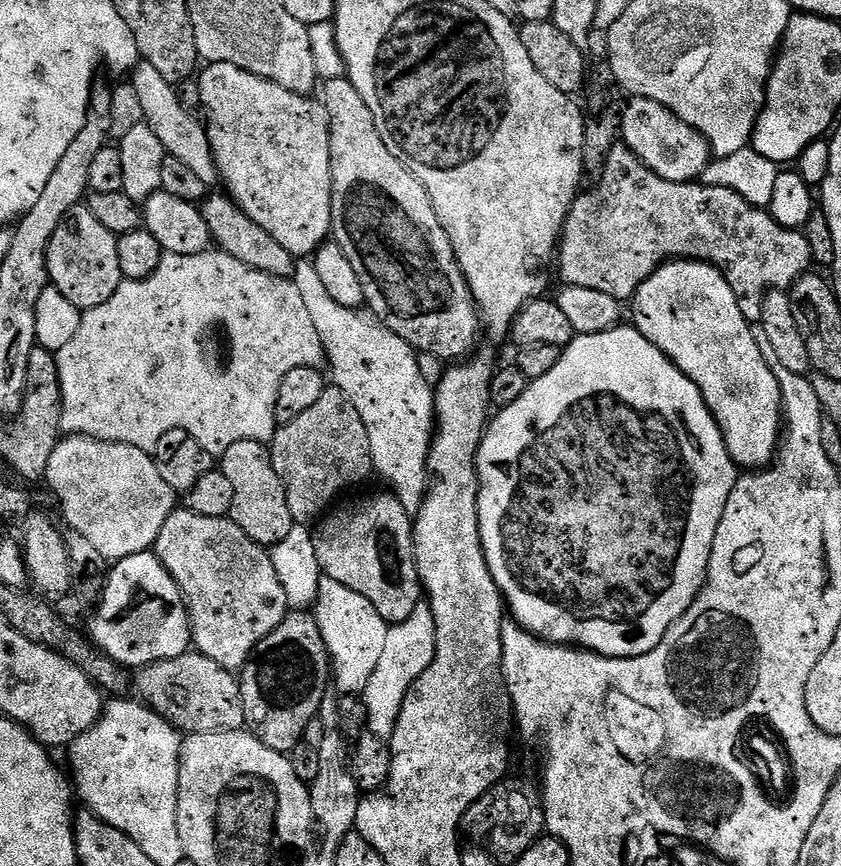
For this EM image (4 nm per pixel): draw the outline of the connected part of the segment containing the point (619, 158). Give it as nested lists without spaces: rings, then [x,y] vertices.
[[[618,142],[610,150],[599,176],[595,177],[593,184],[596,185],[589,192],[584,190],[577,195],[576,201],[572,203],[572,209],[568,211],[568,216],[564,220],[564,231],[560,234],[560,243],[558,245],[560,276],[564,279],[563,283],[565,285],[586,286],[586,290],[598,290],[602,294],[610,294],[610,298],[628,302],[635,297],[636,291],[642,286],[642,282],[646,282],[646,278],[650,278],[650,274],[656,272],[661,264],[673,258],[703,260],[714,265],[724,275],[726,282],[730,282],[730,290],[734,290],[734,298],[738,298],[738,310],[742,310],[742,314],[747,318],[749,324],[756,326],[760,323],[762,302],[765,294],[770,290],[791,289],[792,283],[811,269],[808,267],[813,267],[814,261],[810,250],[810,242],[806,242],[803,231],[779,225],[768,210],[756,208],[750,202],[746,202],[746,198],[742,198],[742,194],[738,194],[729,188],[710,188],[700,182],[689,182],[687,184],[671,185],[667,196],[664,192],[652,192],[651,182],[653,183],[653,181],[651,179],[642,181],[642,174],[644,175],[644,167],[639,158],[623,142]]]

